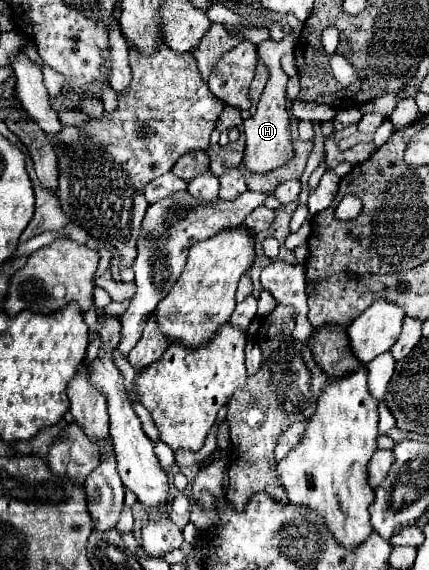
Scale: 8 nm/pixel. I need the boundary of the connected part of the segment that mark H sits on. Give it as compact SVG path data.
M288 33L282 41L266 39L260 45L256 45L258 61L262 61L262 65L266 65L266 69L268 69L268 83L264 87L256 113L252 117L244 119L240 125L246 135L244 165L256 173L272 171L272 169L284 165L292 157L292 139L290 139L290 129L288 129L290 113L288 113L288 99L286 99L286 83L288 83L289 77L280 67L280 57L284 53L290 53L294 49L294 45L296 45L294 33Z

